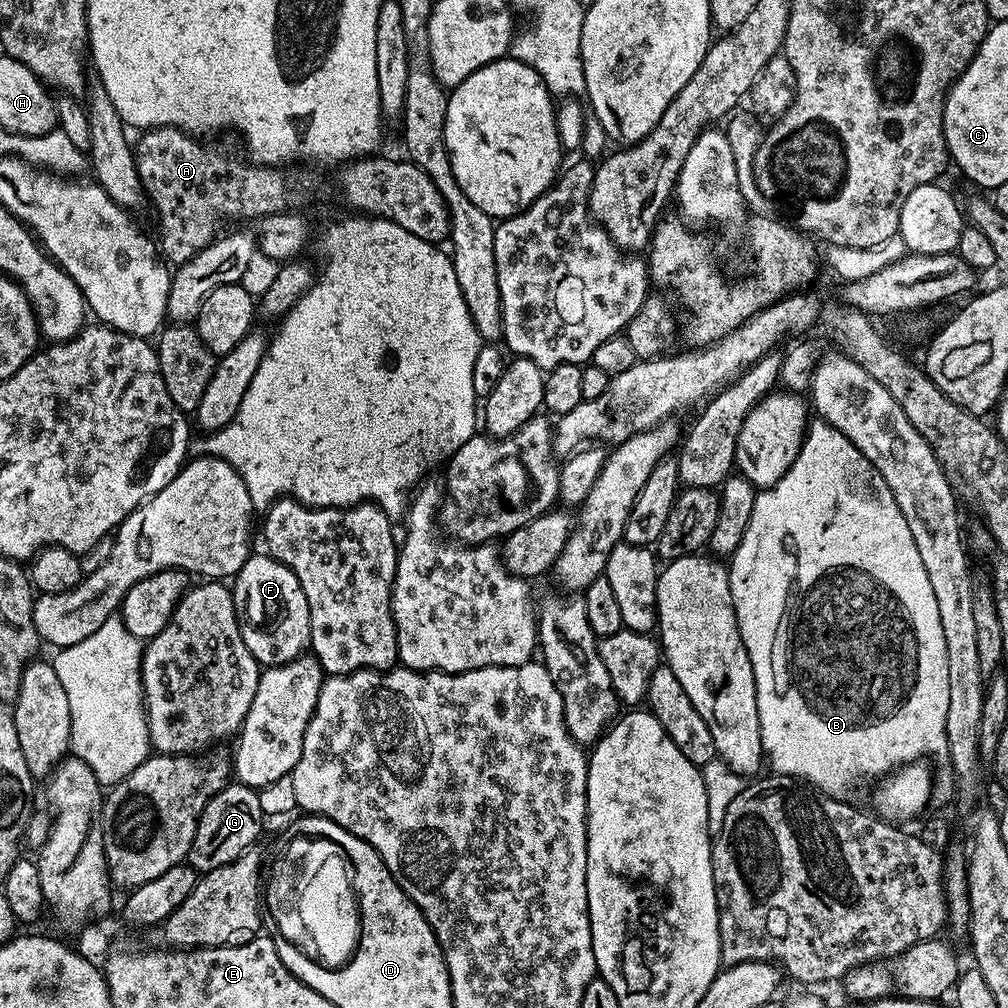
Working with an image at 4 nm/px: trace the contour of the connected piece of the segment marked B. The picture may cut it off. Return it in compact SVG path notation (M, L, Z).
M819 418L809 423L798 458L794 458L790 470L786 470L786 474L782 474L772 487L757 491L754 514L750 514L746 534L742 534L742 542L730 557L728 577L738 630L754 670L758 722L766 764L772 767L769 769L775 775L795 776L819 792L840 798L845 795L843 792L850 791L867 776L883 778L903 765L925 758L937 760L942 766L948 764L946 705L950 703L950 682L946 667L946 638L942 638L938 602L934 599L926 566L922 566L914 534L910 534L910 526L906 526L906 518L902 510L898 510L894 494L890 494L886 482L876 473L872 463L858 450L858 446L854 446L854 442L850 442L850 438L846 438L846 434L842 434L842 430Z

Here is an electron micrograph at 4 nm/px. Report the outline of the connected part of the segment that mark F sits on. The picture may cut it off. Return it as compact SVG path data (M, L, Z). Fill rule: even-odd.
M252 554L242 570L236 572L230 587L238 626L242 630L242 642L246 642L246 650L254 654L260 665L285 664L305 655L312 642L310 606L294 570L273 556Z

